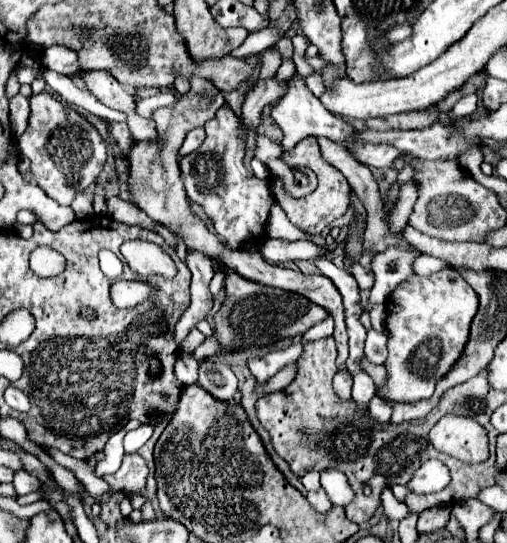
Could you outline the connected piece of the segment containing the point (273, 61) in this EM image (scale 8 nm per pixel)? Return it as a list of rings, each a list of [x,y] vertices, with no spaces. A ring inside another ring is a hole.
[[[268,48],[266,52],[262,52],[262,68],[260,68],[260,76],[258,80],[268,80],[276,74],[276,70],[280,68],[280,54],[274,48]]]

